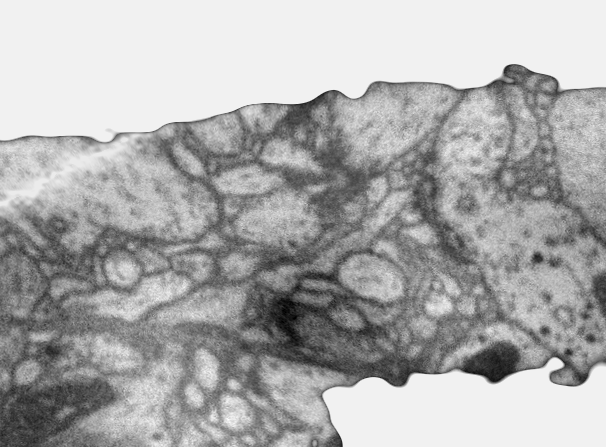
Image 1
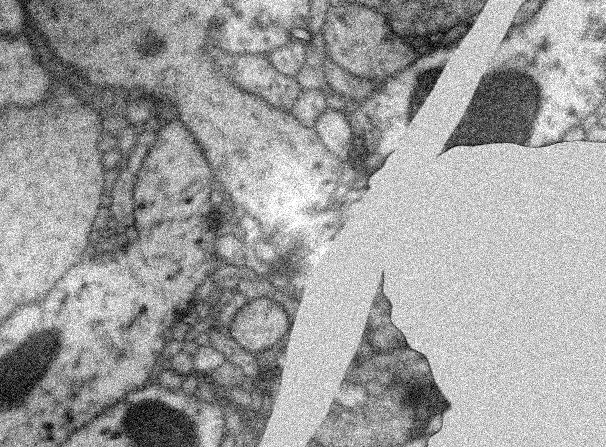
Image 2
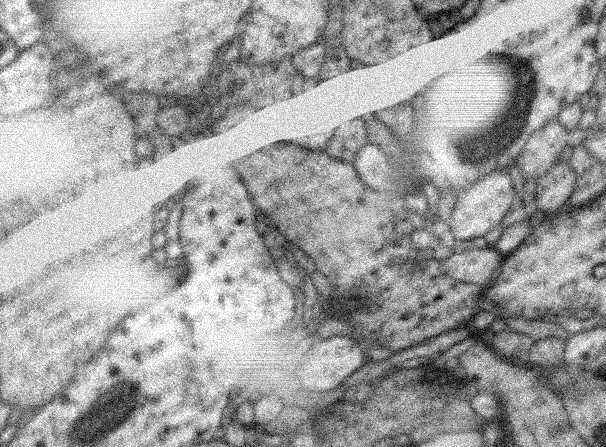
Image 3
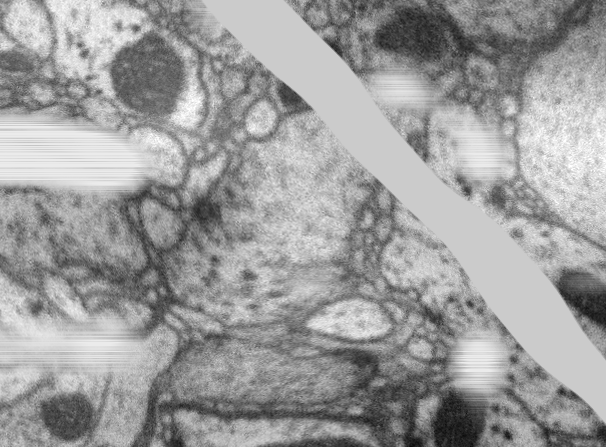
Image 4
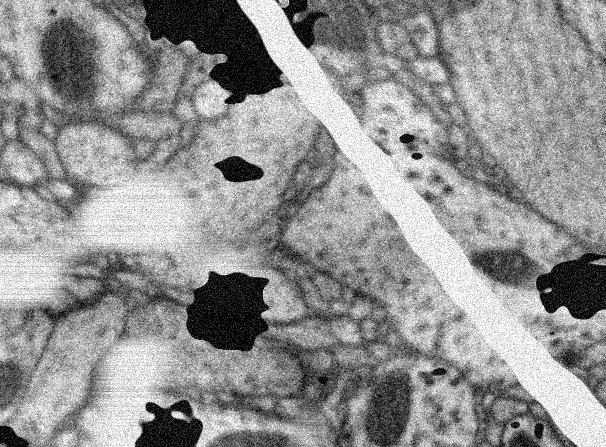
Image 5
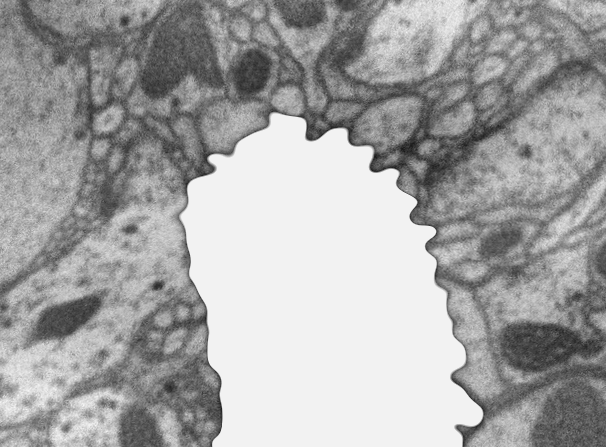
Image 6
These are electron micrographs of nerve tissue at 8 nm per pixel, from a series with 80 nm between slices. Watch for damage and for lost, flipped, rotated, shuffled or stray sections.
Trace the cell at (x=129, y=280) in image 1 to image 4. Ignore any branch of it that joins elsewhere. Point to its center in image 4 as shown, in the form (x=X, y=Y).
(x=66, y=299)

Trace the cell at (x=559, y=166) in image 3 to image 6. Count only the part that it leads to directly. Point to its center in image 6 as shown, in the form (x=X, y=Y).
(x=454, y=123)

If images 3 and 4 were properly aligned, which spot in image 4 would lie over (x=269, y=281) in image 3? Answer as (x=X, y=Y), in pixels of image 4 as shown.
(x=401, y=244)

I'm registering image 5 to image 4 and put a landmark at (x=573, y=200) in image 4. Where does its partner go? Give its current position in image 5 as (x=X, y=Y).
(x=531, y=166)

